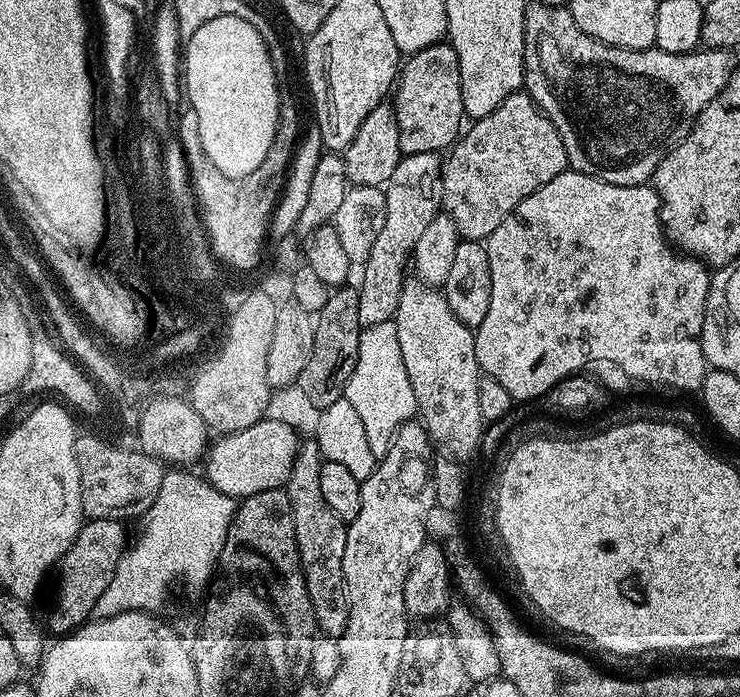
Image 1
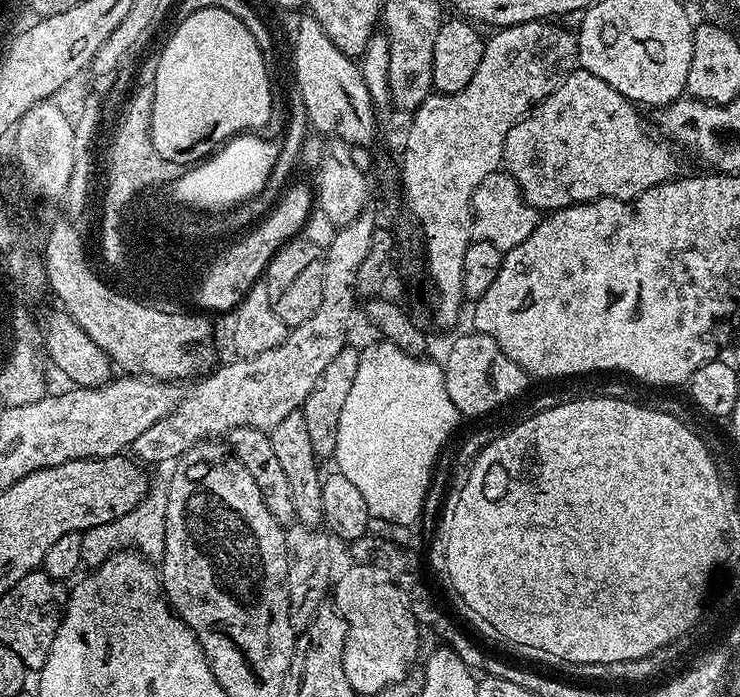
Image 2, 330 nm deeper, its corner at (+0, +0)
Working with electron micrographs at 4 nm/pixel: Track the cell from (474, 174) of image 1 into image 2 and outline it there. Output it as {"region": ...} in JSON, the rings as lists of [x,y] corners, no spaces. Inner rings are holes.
{"region":[[[573,70],[547,98],[515,124],[510,134],[506,134],[503,171],[512,176],[525,202],[544,214],[602,198],[637,200],[646,190],[677,175],[677,149],[667,139],[651,136],[639,112],[637,105],[618,94],[614,86],[602,82],[602,78],[594,78],[594,74],[583,70]]]}

